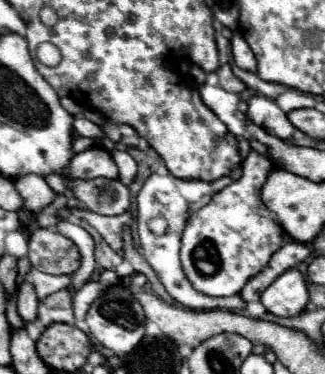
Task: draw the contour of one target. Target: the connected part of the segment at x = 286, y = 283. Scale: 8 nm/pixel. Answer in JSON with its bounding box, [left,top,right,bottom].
[262,268,308,316]

